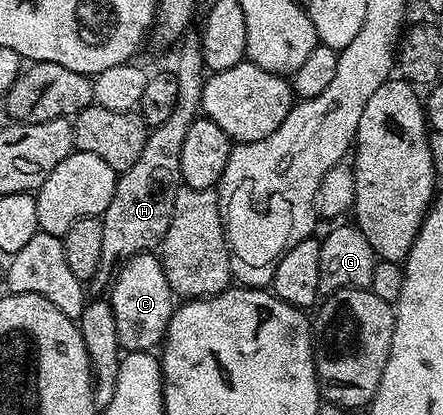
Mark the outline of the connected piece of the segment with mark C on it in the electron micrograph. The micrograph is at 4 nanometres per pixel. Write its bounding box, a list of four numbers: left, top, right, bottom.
[110,251,174,353]

